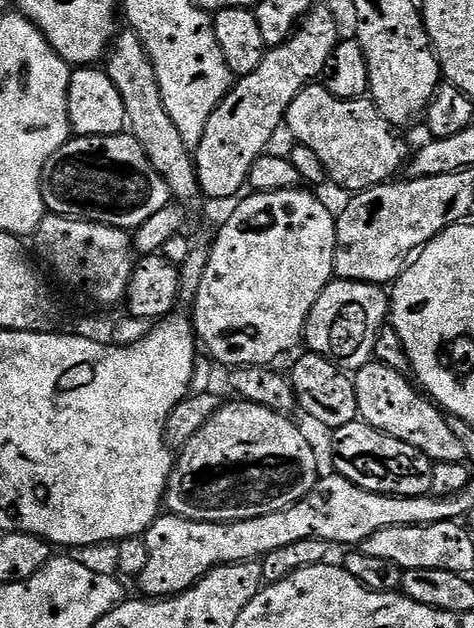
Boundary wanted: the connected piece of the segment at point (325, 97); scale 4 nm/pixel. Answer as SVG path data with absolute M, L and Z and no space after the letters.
M309 85L293 97L285 120L294 142L313 149L325 165L327 178L344 187L347 193L368 191L382 183L394 180L404 170L409 159L407 143L399 139L400 132L375 108L370 98L338 99L322 85Z

